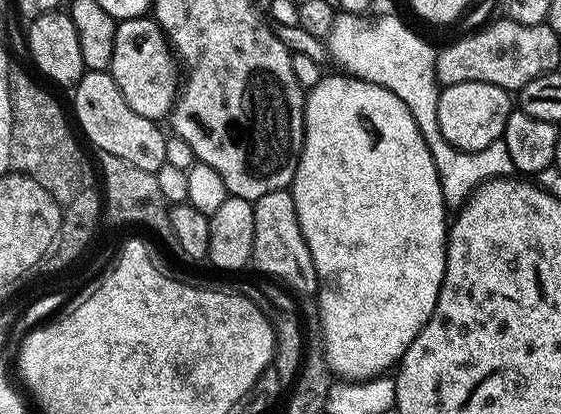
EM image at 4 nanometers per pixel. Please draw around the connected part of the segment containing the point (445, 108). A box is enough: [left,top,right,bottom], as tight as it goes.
[437,81,512,151]

